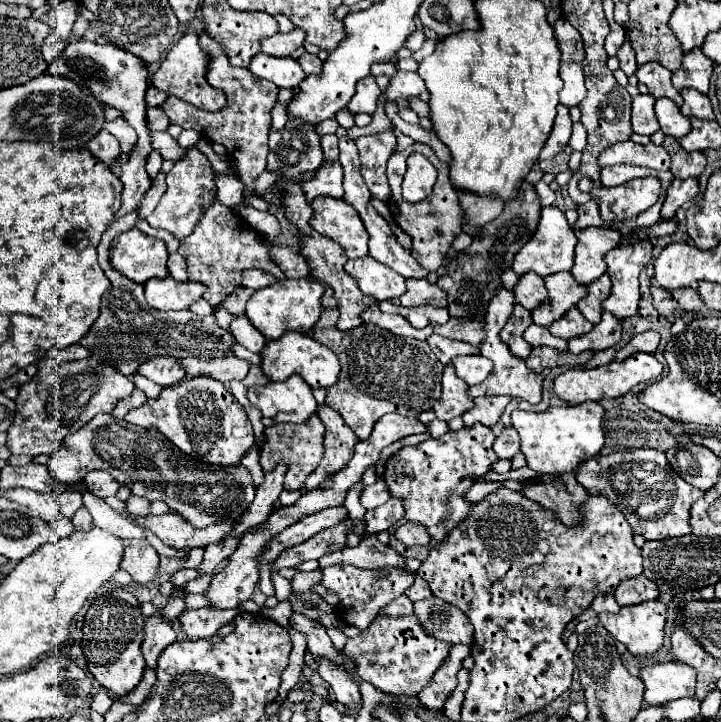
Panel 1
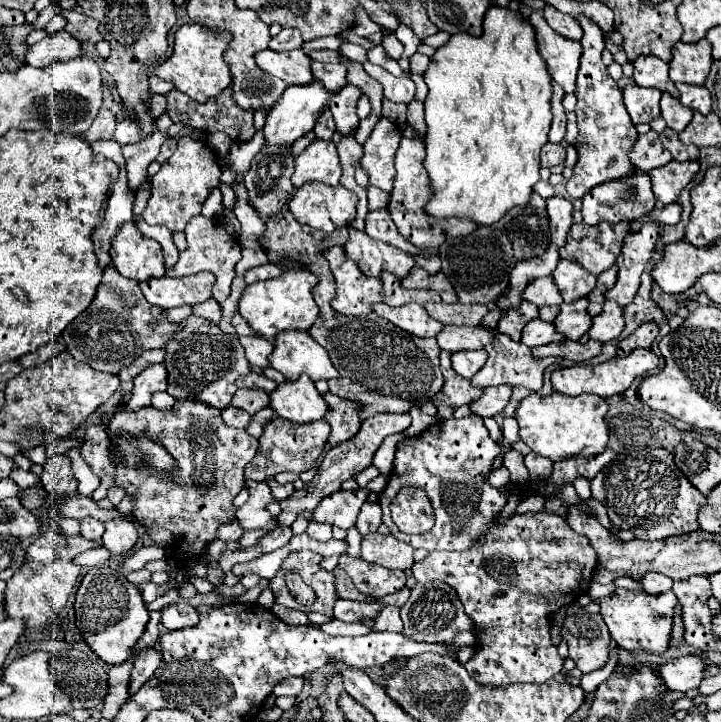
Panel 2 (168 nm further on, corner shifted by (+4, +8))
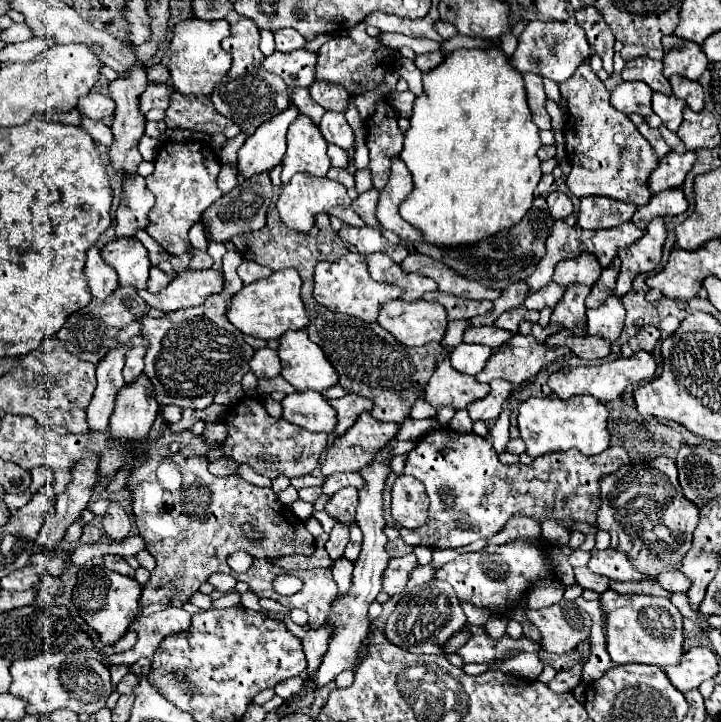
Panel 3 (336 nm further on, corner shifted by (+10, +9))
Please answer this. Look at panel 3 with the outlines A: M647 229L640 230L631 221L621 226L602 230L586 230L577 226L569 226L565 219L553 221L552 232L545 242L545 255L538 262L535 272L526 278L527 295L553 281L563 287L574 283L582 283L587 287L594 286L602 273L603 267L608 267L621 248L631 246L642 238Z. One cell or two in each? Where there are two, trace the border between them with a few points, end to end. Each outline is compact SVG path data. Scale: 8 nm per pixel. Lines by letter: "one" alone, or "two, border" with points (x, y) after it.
A: two, border (603, 266), (592, 253), (585, 251), (575, 257), (562, 259), (553, 269), (553, 280)

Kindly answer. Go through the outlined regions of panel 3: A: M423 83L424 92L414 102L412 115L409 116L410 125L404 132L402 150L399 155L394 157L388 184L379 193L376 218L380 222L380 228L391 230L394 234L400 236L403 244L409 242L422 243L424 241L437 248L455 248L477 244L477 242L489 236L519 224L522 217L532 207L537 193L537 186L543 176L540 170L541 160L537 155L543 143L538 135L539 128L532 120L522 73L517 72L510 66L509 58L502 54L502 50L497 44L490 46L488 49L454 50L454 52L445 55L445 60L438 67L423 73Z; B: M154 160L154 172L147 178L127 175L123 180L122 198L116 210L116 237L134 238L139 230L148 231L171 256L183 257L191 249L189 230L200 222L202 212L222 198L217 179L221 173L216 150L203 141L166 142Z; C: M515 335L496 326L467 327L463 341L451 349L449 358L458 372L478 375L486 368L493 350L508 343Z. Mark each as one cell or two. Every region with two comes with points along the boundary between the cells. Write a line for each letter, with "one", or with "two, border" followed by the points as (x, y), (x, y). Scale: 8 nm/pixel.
A: two, border (399, 155), (411, 176), (412, 189), (399, 204), (397, 211), (423, 240)
B: two, border (145, 178), (145, 186), (154, 198), (153, 206), (148, 212), (147, 230)
C: two, border (462, 341), (480, 343), (493, 349)

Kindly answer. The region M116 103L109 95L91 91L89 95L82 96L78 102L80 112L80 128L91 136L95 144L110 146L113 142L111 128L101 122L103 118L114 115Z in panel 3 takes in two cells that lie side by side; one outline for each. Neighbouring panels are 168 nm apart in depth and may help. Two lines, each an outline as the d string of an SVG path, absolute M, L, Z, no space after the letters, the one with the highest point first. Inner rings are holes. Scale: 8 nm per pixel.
M91 91L89 95L82 96L78 102L78 108L93 120L101 121L103 118L114 115L116 103L109 95L100 94L98 92Z
M77 110L78 112L80 112L80 128L83 128L85 130L85 132L87 132L89 134L89 136L91 136L91 140L95 143L95 144L102 144L102 146L110 146L110 144L112 144L113 142L113 135L111 132L111 128L108 126L106 126L106 124L104 124L104 122L101 122L99 120L93 120L92 118L83 115L83 112L79 110Z

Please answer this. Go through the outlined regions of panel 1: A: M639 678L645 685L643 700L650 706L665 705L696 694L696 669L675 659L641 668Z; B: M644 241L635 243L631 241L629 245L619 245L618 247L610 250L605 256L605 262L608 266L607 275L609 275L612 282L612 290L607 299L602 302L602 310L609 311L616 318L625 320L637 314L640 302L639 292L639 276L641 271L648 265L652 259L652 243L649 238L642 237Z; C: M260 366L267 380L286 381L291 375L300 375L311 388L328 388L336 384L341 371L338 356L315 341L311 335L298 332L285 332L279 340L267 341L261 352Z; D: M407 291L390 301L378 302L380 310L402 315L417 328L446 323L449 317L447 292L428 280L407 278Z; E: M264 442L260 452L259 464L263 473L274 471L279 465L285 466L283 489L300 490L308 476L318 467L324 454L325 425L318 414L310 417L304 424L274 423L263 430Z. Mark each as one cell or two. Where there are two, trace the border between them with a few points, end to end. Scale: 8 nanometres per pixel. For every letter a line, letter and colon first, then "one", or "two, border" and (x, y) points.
A: one
B: one
C: one
D: two, border (391, 303), (404, 306), (431, 304), (446, 308)
E: one

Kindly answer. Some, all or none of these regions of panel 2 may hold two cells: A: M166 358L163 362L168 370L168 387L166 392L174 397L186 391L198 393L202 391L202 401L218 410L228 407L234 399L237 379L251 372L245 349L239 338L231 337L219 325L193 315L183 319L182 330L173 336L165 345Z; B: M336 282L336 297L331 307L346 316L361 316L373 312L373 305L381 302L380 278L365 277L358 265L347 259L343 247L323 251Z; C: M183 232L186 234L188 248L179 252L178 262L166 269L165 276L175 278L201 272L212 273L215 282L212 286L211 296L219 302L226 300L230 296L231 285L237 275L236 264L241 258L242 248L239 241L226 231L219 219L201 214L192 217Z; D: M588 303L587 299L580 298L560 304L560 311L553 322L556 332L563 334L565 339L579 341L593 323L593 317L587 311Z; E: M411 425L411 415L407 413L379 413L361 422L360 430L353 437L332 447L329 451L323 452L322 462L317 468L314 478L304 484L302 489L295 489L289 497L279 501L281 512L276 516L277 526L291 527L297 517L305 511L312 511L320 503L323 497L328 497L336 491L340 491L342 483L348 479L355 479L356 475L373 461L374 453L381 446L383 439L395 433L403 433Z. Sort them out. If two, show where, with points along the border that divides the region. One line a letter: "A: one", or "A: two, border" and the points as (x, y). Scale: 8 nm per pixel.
A: one
B: one
C: one
D: one
E: one

